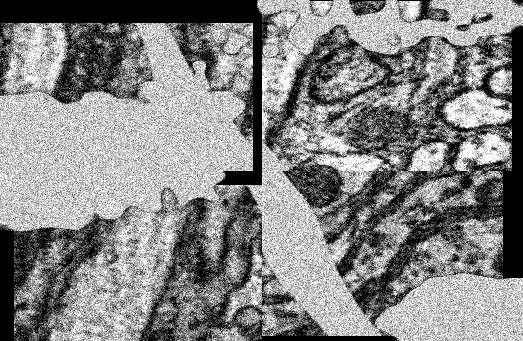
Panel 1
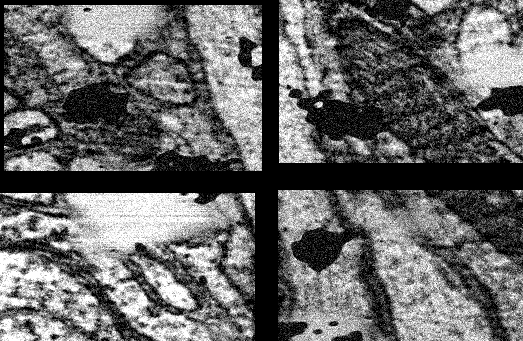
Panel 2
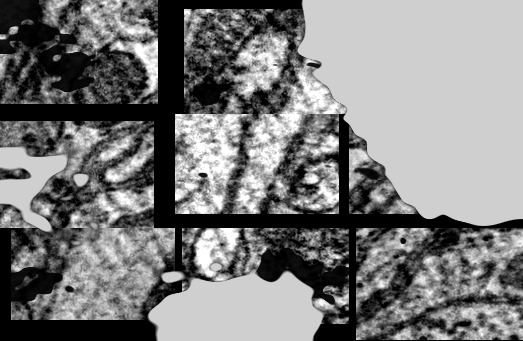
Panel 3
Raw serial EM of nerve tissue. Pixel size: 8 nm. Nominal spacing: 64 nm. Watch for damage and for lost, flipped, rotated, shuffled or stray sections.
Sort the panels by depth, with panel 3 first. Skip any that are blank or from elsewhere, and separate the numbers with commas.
3, 1, 2

